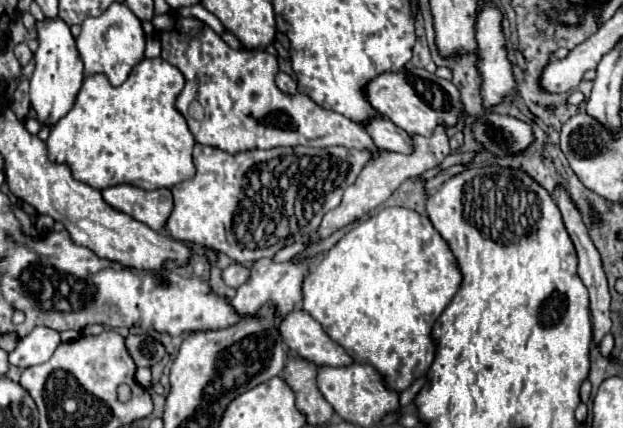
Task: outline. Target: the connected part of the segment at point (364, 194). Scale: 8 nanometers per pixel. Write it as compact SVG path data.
M439 126L431 138L413 136L413 142L415 142L415 152L413 154L397 154L397 152L387 152L387 150L379 152L379 156L375 160L371 160L361 170L361 174L357 176L357 180L345 190L341 204L337 208L333 208L333 212L327 212L323 216L319 228L313 234L309 234L309 242L325 240L333 232L349 226L351 222L355 222L359 218L363 218L365 214L369 214L371 210L375 210L379 204L383 204L393 194L393 190L397 190L401 186L401 182L405 182L411 176L419 176L419 174L435 168L435 166L439 166L445 160L445 156L451 152L449 140L447 140L447 134L445 134L443 126Z

